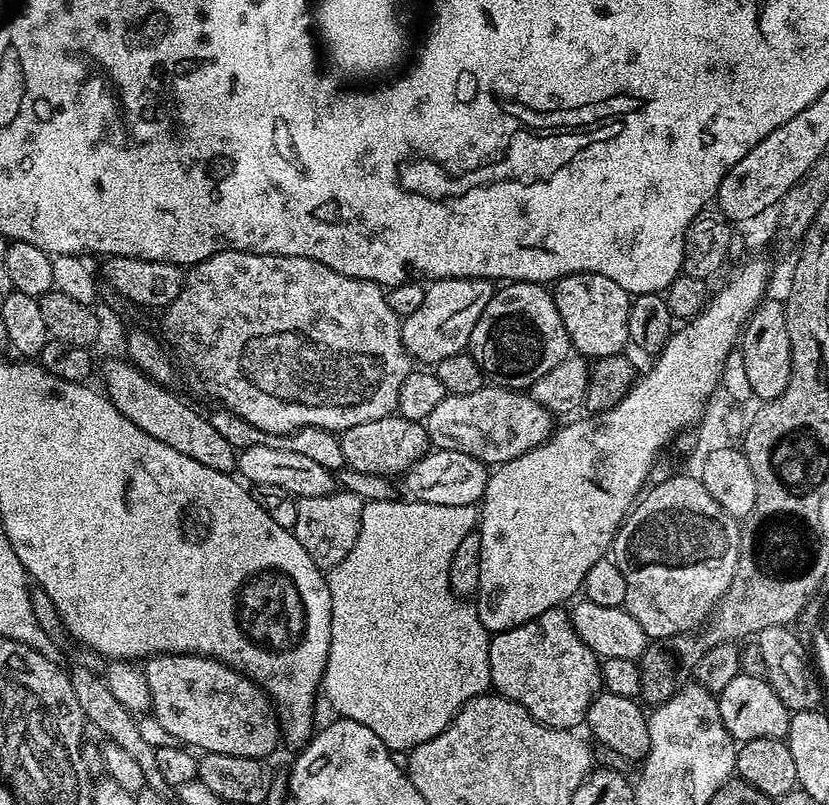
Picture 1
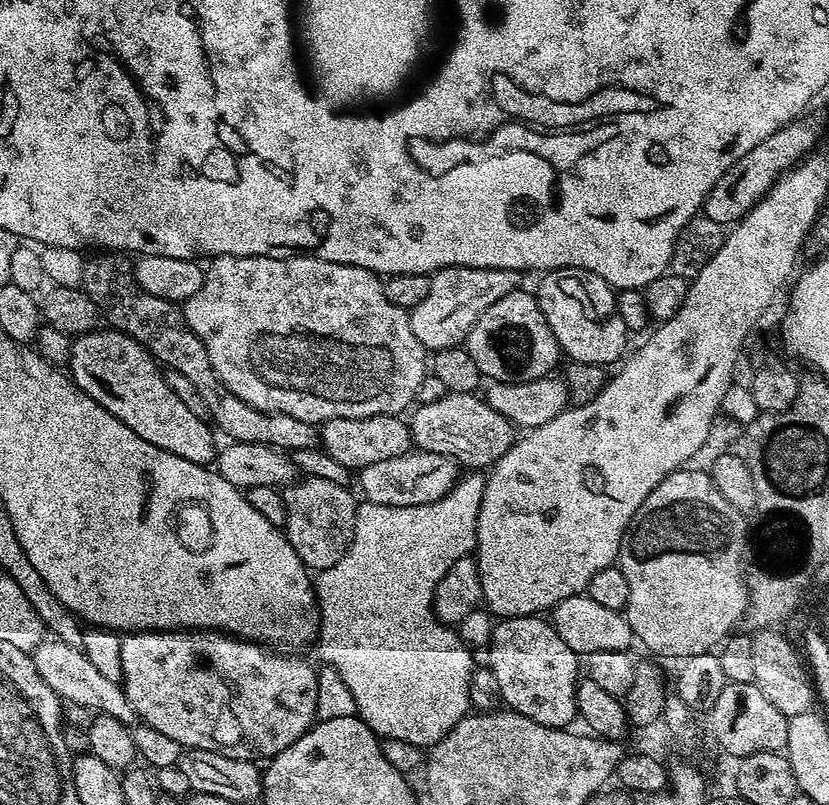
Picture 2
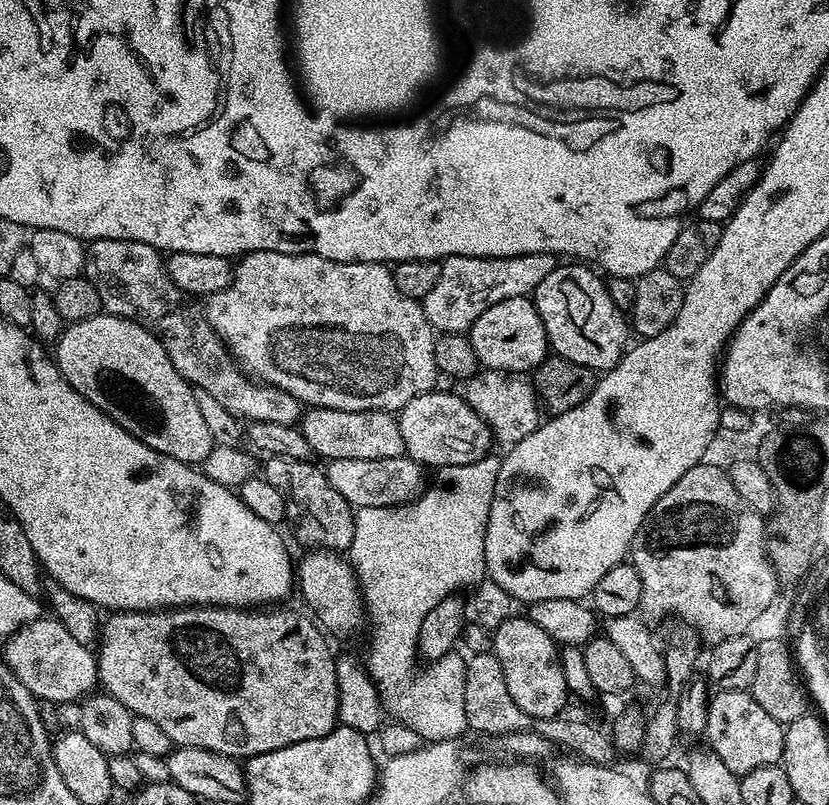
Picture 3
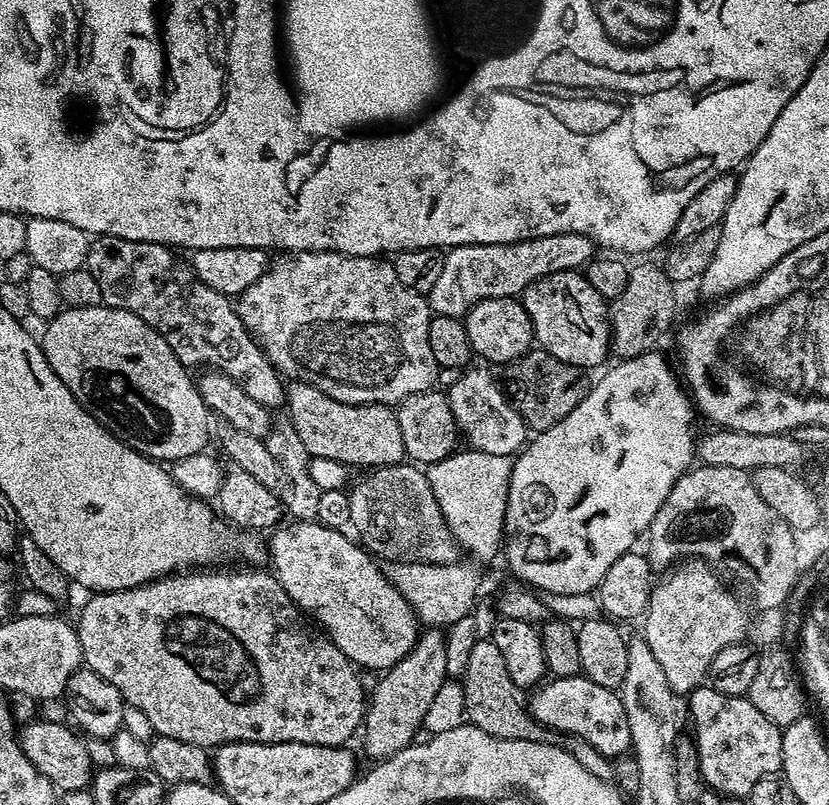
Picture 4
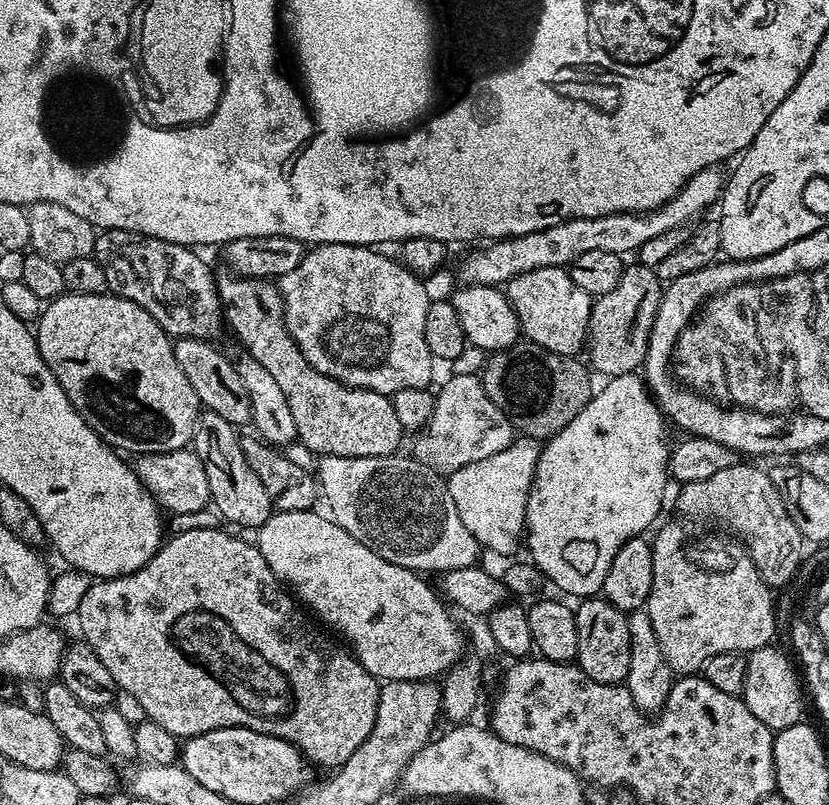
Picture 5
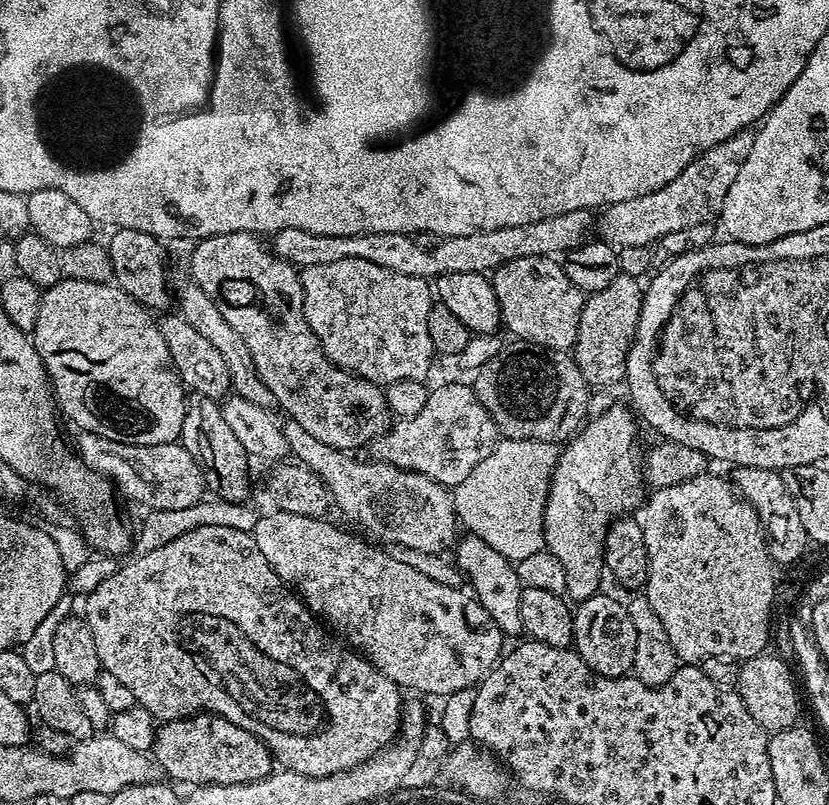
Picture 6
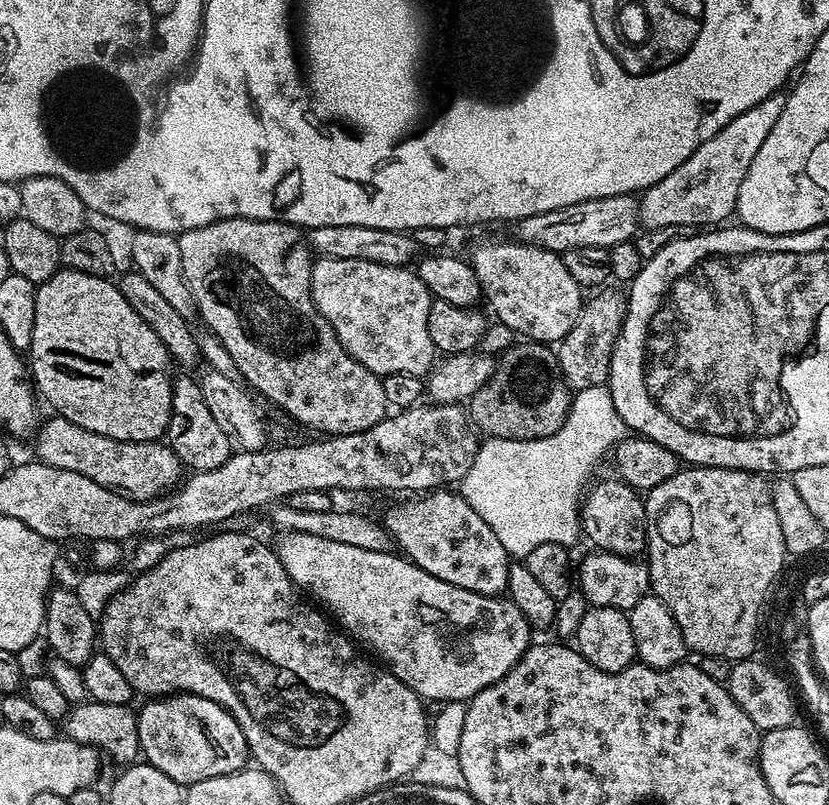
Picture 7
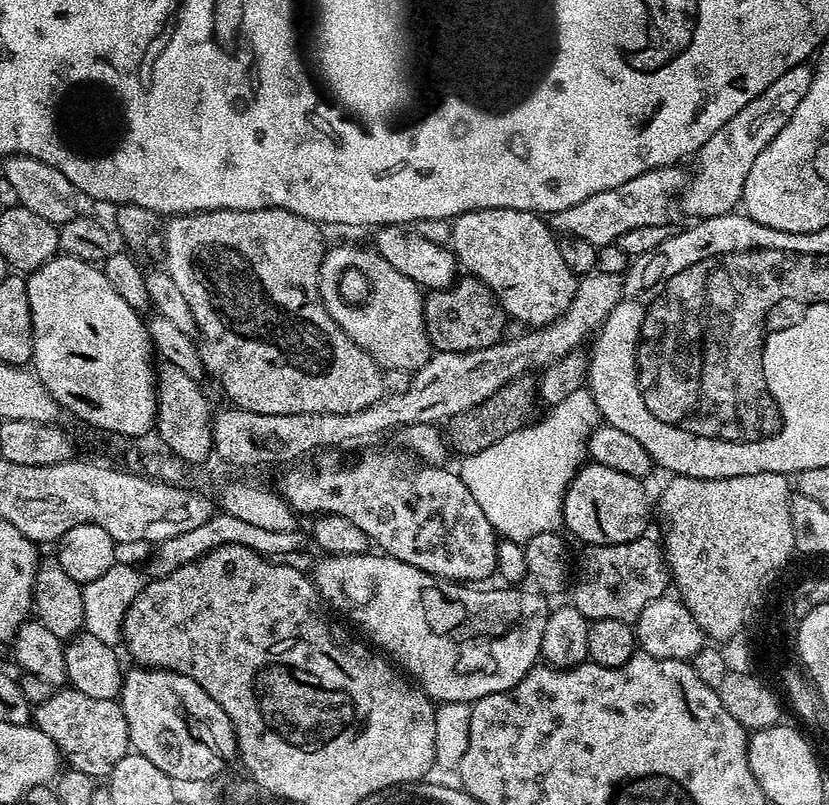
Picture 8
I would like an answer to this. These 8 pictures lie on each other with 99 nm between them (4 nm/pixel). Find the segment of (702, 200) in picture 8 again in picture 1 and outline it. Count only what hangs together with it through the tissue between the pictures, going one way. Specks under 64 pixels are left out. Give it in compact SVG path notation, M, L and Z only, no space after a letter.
M445 278L433 280L425 287L425 298L422 306L414 314L403 317L400 329L402 342L413 361L424 366L434 366L454 354L465 351L470 342L470 334L474 334L474 326L478 326L478 318L482 318L482 310L486 310L486 302L490 302L494 291L493 281L485 278Z

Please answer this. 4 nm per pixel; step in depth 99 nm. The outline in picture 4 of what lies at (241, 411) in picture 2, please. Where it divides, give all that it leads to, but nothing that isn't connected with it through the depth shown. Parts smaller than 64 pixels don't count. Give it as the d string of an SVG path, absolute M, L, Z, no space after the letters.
M98 236L92 240L86 267L94 278L98 278L104 304L110 308L128 308L138 314L142 322L166 338L170 350L174 350L178 362L182 362L185 368L200 370L211 366L234 378L254 402L262 402L262 406L270 410L283 409L286 404L285 381L256 340L244 329L235 303L218 294L218 290L210 290L210 286L196 276L191 263L187 259L179 260L175 255L179 256L167 244Z

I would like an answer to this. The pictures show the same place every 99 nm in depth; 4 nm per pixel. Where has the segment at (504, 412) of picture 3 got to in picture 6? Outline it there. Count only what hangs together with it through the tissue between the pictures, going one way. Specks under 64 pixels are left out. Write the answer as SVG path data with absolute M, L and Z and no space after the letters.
M440 384L429 391L420 413L414 418L397 419L383 436L372 441L370 451L378 461L417 471L452 490L496 449L497 443L494 418L478 402L475 391L469 385Z

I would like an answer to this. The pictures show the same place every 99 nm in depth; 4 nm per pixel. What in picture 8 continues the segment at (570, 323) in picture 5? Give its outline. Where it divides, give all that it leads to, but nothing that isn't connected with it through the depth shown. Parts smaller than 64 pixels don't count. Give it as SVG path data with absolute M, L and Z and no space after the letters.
M487 208L452 220L451 250L467 275L476 277L498 298L505 317L528 324L529 329L553 324L576 297L578 277L566 266L551 227L535 212Z

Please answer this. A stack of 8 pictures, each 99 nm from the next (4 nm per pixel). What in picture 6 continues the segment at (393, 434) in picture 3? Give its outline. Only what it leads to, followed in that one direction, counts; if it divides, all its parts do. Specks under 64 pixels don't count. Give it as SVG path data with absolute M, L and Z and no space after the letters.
M231 232L195 241L193 248L196 249L192 252L190 267L193 282L206 290L206 298L218 306L222 318L226 318L242 342L246 342L246 350L250 350L250 358L258 370L258 378L262 378L270 394L274 394L279 411L284 411L287 418L298 422L311 437L344 453L351 453L363 444L364 447L371 445L390 427L384 388L330 362L318 338L310 330L310 322L306 322L304 317L304 291L300 272L290 262L274 255L271 247L260 240L263 239L254 232Z

